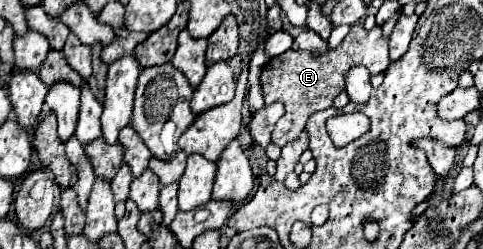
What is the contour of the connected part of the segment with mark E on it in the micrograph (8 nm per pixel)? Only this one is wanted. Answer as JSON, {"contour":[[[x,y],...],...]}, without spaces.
{"contour":[[[353,24],[345,40],[323,56],[313,56],[311,52],[287,50],[285,54],[273,58],[259,76],[265,104],[267,106],[273,102],[285,104],[285,116],[281,116],[279,124],[273,130],[273,138],[271,138],[273,144],[285,146],[293,142],[293,138],[299,138],[307,118],[313,112],[331,108],[333,100],[341,92],[345,92],[345,78],[353,66],[365,66],[369,74],[381,74],[391,62],[387,42],[389,40],[381,34],[379,26],[375,26],[373,30],[365,30],[361,24]]]}

